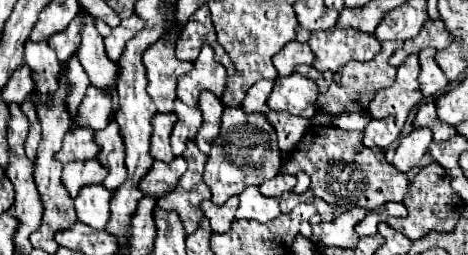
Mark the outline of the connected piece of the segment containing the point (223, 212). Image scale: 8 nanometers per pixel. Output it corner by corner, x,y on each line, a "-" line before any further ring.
231,197
225,205
217,207
211,201
203,201
201,203
201,211
205,213
205,217
211,221
211,229
213,233
227,233
231,227
231,221
235,219
235,211
237,211
237,197

